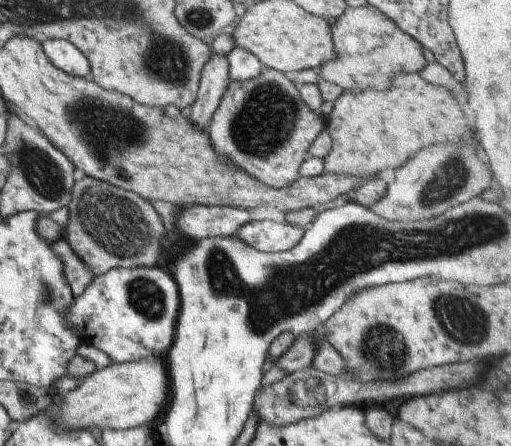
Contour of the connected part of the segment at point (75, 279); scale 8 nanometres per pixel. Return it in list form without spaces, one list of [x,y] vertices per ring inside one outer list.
[[[61,239],[53,243],[53,249],[56,254],[61,258],[63,265],[63,273],[65,279],[72,289],[72,295],[79,297],[85,287],[97,277],[98,273],[93,273],[91,269],[85,267],[85,263],[79,259],[79,255],[69,247],[67,241]]]

